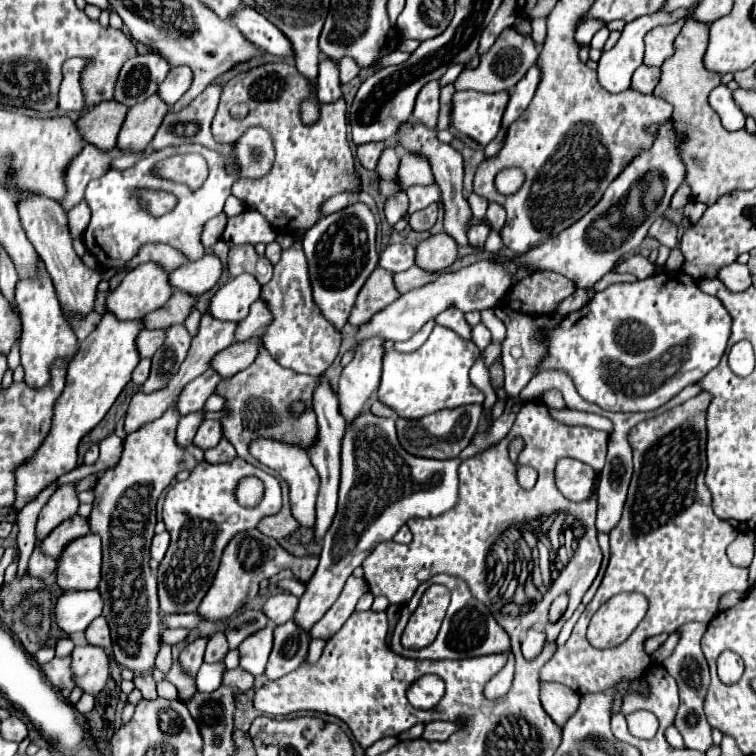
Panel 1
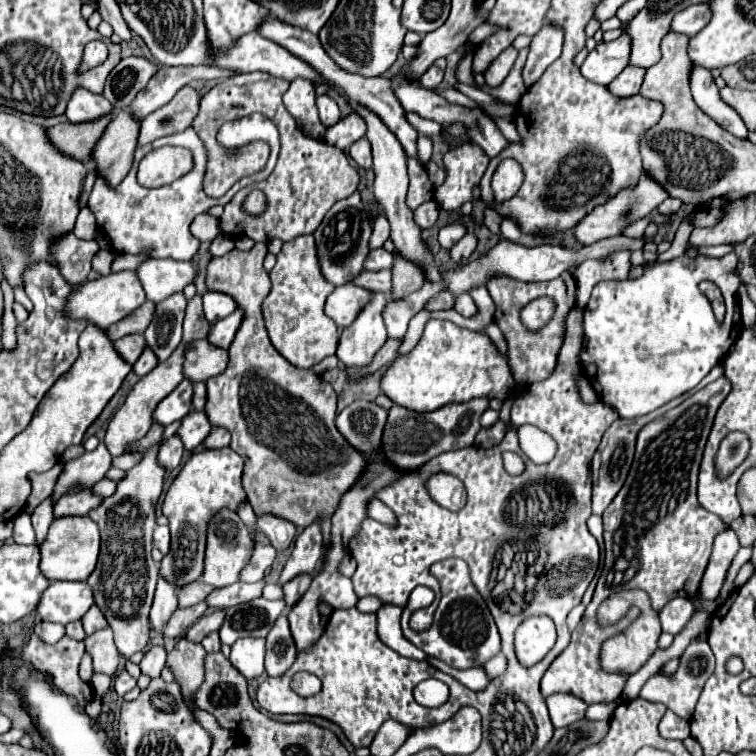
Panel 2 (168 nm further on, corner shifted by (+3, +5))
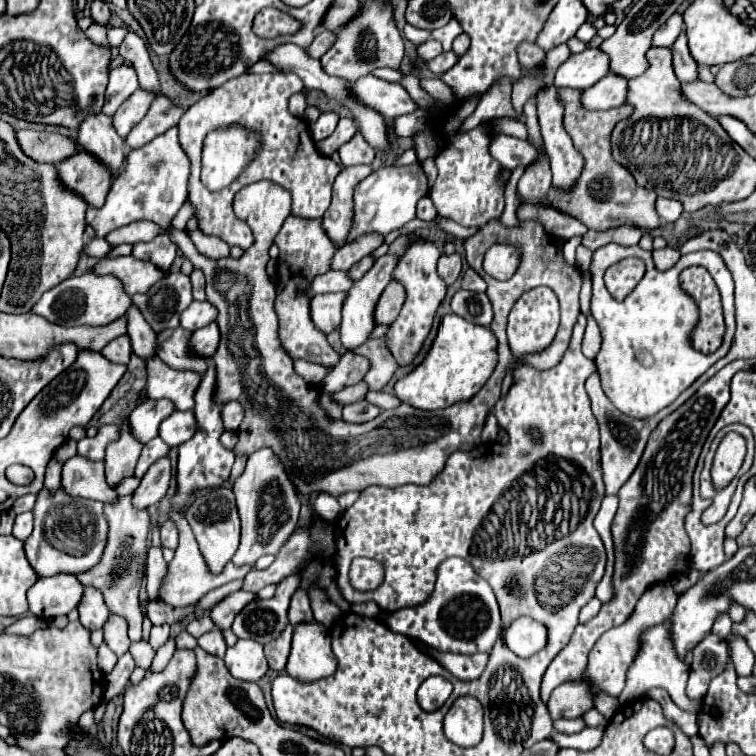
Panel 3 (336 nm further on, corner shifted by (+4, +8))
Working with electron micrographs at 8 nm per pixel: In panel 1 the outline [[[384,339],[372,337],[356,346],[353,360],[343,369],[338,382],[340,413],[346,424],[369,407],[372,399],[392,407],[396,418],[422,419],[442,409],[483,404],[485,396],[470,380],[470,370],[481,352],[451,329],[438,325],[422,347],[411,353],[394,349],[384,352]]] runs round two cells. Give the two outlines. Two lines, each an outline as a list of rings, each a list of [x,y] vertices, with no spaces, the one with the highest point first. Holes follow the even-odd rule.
[[[438,325],[422,347],[411,353],[384,352],[382,377],[375,399],[392,407],[396,418],[422,419],[442,409],[483,404],[485,396],[470,380],[470,370],[481,355],[475,343],[466,342],[451,329]]]
[[[372,337],[357,344],[355,357],[341,372],[337,394],[347,425],[365,412],[375,397],[382,377],[383,342],[380,337]]]

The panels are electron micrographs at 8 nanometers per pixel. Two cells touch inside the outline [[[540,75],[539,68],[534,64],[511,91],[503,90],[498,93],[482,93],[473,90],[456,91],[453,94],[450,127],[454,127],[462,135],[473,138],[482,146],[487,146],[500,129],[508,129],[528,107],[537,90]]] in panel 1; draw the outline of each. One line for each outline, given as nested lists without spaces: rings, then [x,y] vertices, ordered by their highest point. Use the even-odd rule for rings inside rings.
[[[534,64],[523,76],[523,79],[518,81],[517,85],[512,88],[501,120],[500,129],[508,129],[510,125],[517,121],[518,116],[525,111],[525,108],[528,107],[529,102],[531,102],[535,95],[535,90],[537,90],[540,75],[539,68]]]
[[[510,90],[498,93],[456,91],[453,94],[450,127],[454,127],[462,135],[473,138],[482,146],[487,146],[500,130],[510,95]]]

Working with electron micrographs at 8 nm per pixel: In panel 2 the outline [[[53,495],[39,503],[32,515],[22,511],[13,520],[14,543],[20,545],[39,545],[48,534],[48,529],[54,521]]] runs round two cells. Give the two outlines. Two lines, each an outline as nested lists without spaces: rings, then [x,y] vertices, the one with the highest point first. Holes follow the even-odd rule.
[[[51,495],[48,496],[46,500],[43,500],[42,503],[39,503],[32,511],[31,522],[35,530],[37,545],[44,541],[44,538],[46,538],[48,534],[48,529],[54,521],[55,516],[53,514],[53,508],[53,495]]]
[[[22,511],[13,520],[14,543],[20,545],[37,545],[35,530],[32,527],[31,514]]]

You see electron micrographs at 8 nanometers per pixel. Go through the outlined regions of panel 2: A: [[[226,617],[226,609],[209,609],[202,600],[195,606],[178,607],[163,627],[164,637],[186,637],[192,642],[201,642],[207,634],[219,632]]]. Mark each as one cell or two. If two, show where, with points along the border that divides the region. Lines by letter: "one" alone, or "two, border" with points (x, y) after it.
A: two, border (209, 610), (195, 622), (184, 635)

